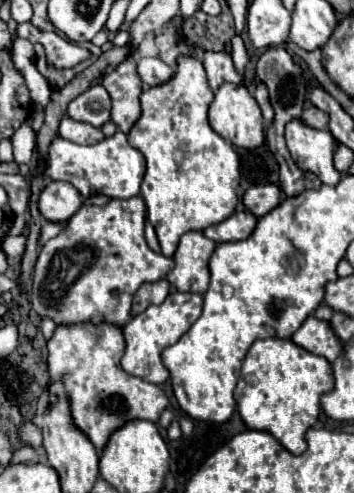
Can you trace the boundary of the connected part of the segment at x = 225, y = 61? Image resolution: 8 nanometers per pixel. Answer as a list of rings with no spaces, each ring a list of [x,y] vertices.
[[[204,52],[204,70],[208,76],[210,88],[216,92],[224,82],[242,82],[242,76],[236,72],[232,58],[222,52]]]

